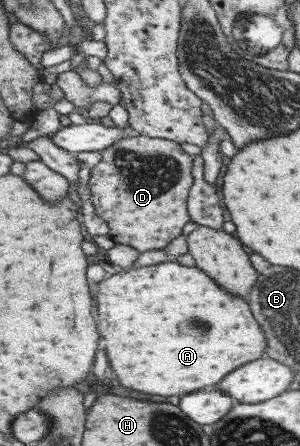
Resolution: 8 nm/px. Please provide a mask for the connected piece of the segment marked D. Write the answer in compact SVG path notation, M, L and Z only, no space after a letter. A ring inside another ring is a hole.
M143 135L120 140L101 153L102 162L92 168L89 184L98 216L110 225L109 237L116 244L130 245L141 253L164 249L180 237L184 226L191 220L189 196L194 184L196 158L186 154L179 142Z

